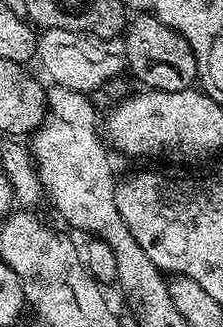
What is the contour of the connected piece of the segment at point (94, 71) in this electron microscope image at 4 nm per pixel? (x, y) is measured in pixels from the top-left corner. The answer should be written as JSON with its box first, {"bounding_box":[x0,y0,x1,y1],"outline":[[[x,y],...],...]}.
{"bounding_box":[36,29,127,92],"outline":[[[43,29],[38,40],[36,58],[42,61],[51,83],[83,92],[100,88],[109,78],[119,76],[127,69],[126,43],[121,37],[92,38],[89,34],[67,30]]]}

